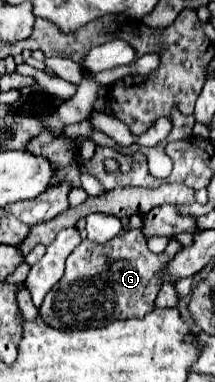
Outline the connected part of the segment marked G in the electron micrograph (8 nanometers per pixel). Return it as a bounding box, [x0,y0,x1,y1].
[41,229,183,329]

